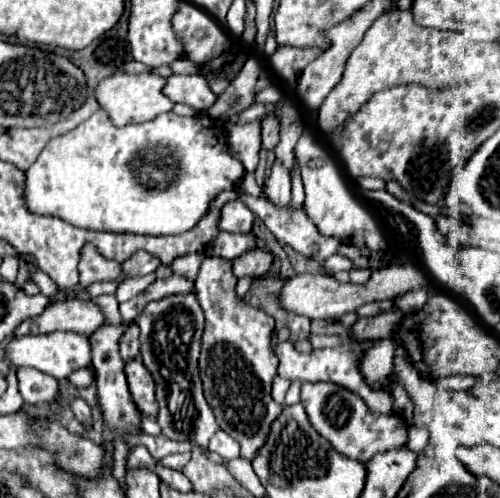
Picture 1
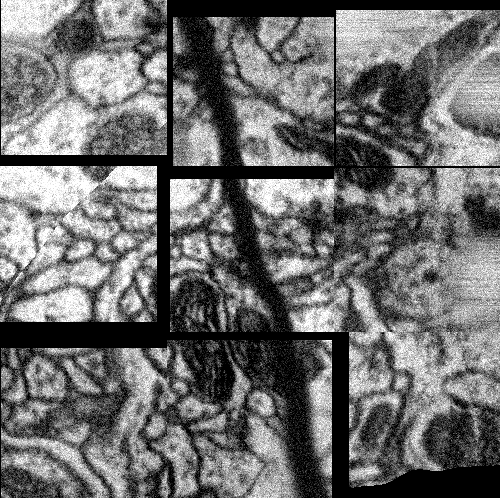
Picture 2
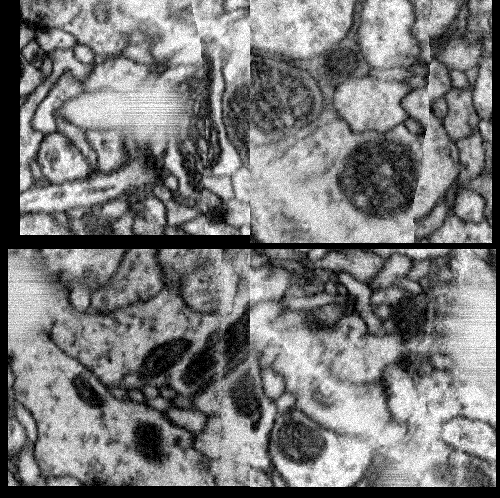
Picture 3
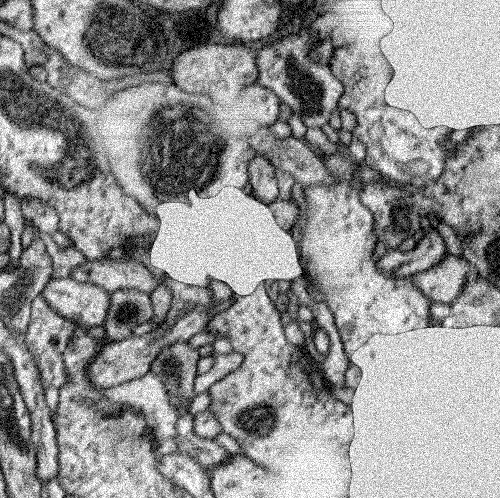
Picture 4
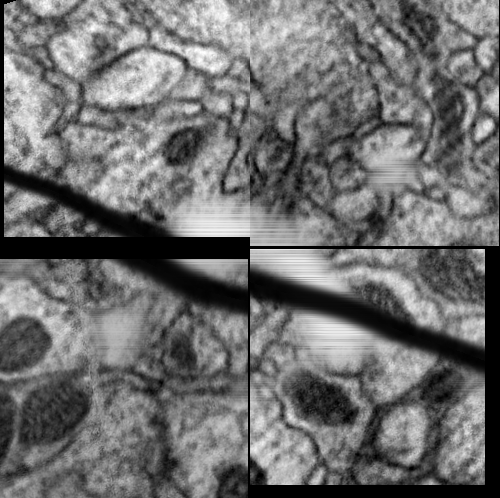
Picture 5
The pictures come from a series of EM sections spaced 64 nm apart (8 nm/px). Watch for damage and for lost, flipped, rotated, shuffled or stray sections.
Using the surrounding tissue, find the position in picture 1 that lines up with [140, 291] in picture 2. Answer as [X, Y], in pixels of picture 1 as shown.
[140, 341]

